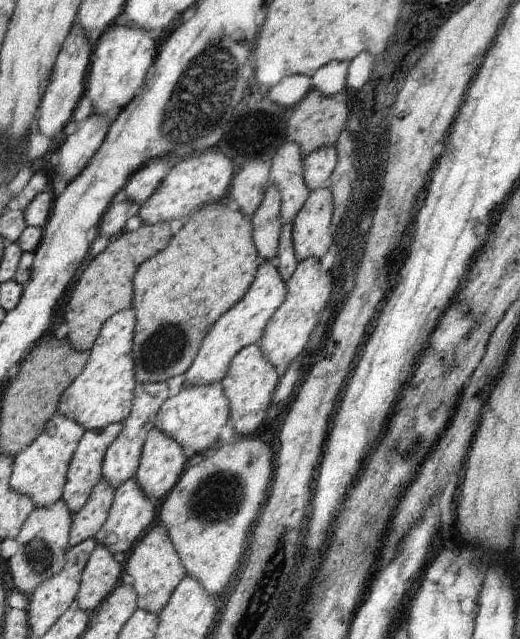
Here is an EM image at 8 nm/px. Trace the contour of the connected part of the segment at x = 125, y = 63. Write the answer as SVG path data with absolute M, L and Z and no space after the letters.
M114 25L105 30L95 45L86 82L86 97L92 101L93 112L119 113L144 87L149 67L156 63L159 52L155 47L156 34L133 26Z

